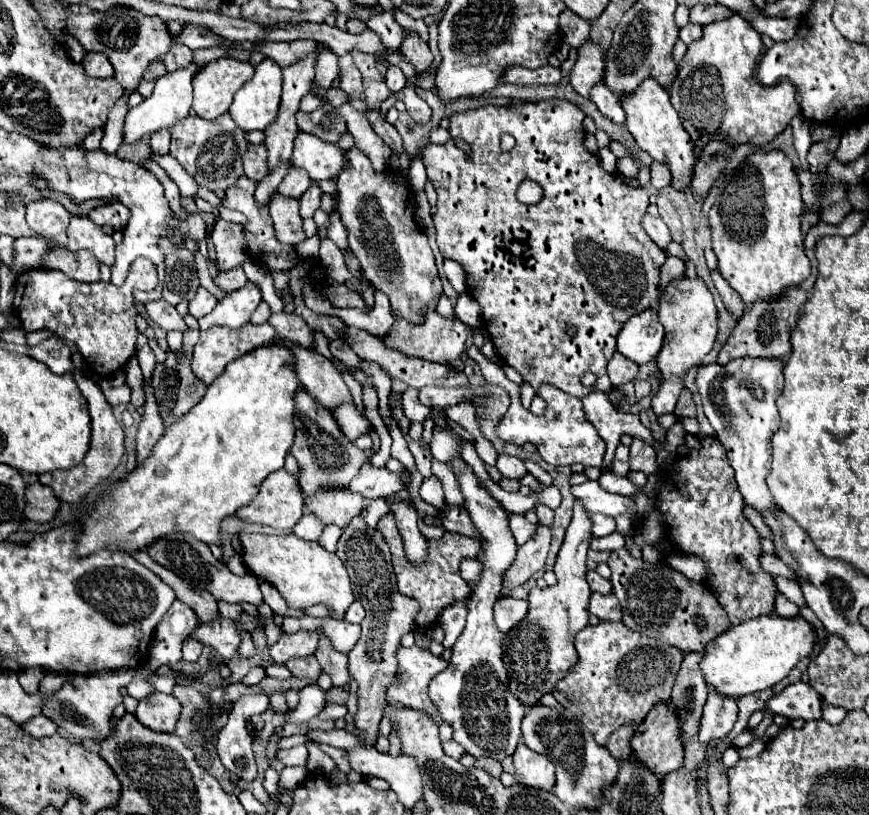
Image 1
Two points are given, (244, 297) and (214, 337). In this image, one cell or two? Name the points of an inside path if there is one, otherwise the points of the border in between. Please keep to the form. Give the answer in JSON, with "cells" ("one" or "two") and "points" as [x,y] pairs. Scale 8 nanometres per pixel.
{"cells":"two","points":[[200,332],[204,332],[216,325],[239,329],[250,321]]}

